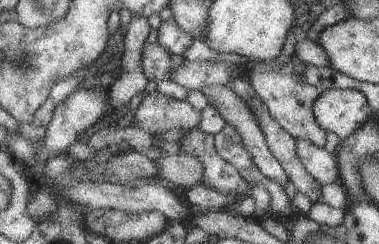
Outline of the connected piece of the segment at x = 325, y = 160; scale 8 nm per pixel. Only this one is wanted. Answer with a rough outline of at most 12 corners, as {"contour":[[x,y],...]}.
{"contour":[[297,140],[304,166],[319,183],[341,185],[337,152]]}

